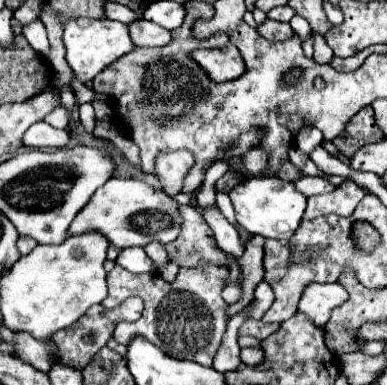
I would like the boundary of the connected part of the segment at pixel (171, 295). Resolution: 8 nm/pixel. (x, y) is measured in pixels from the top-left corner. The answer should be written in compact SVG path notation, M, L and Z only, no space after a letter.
M200 262L196 268L180 268L174 282L166 282L158 272L132 274L116 266L108 274L108 296L102 306L120 306L128 296L138 296L144 300L144 312L136 322L120 322L114 330L114 340L118 344L128 344L134 334L140 334L168 356L212 366L230 320L226 314L228 304L220 296L228 276L228 268L208 262Z

